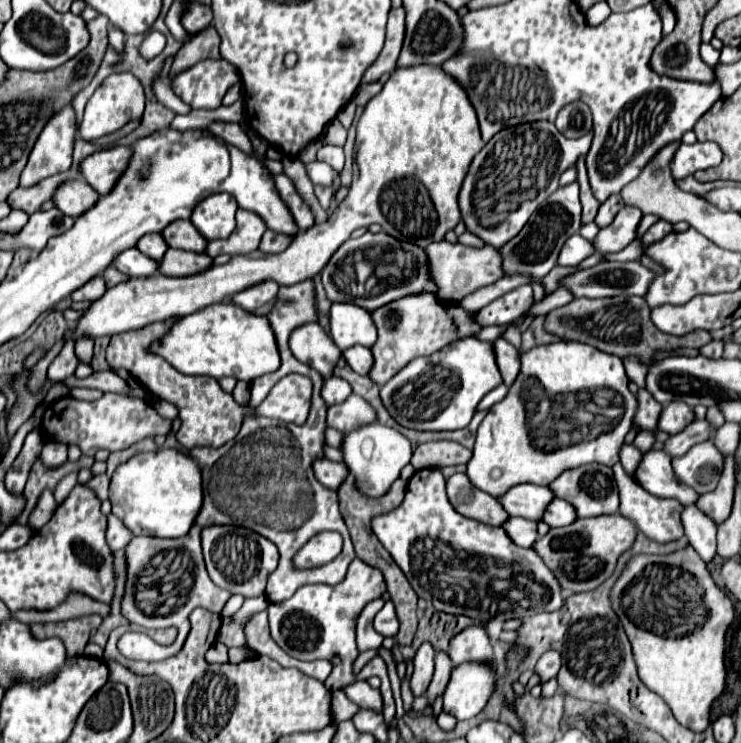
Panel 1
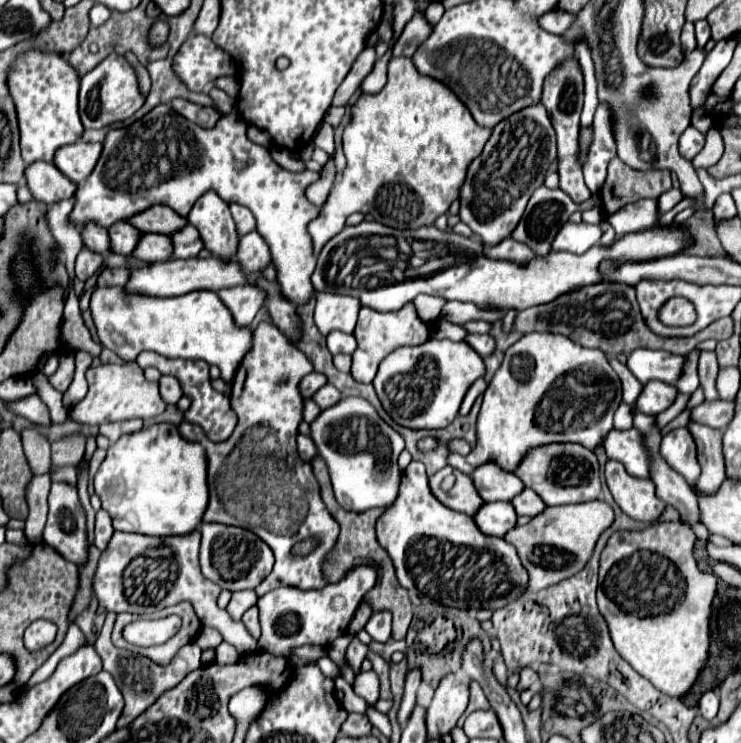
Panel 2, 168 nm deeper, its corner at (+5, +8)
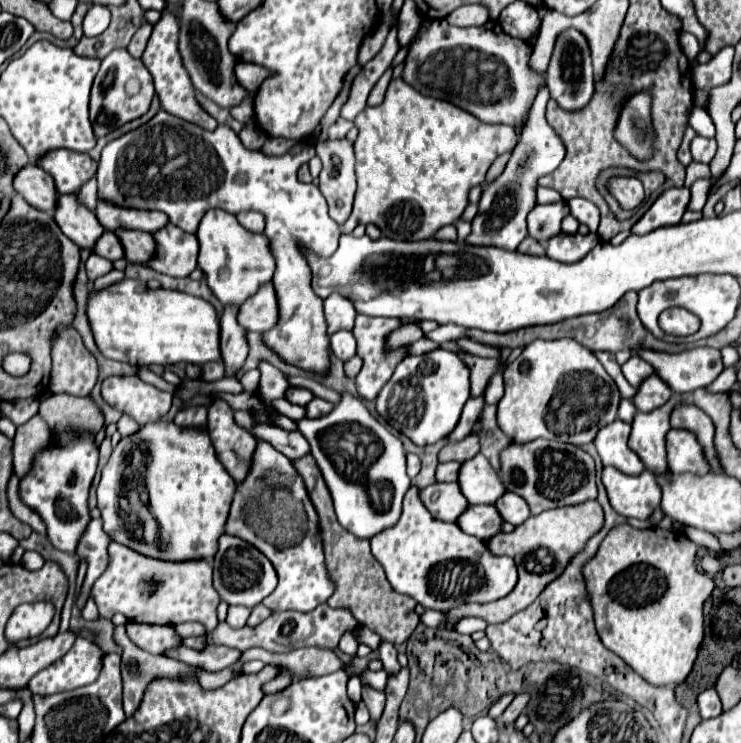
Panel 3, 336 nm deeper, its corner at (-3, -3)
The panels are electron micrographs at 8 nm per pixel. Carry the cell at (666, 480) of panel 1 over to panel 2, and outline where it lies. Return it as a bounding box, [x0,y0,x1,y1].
[604,429,650,479]

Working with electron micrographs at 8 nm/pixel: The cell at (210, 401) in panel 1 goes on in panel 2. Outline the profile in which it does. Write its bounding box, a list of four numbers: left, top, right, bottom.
[138,351,236,441]

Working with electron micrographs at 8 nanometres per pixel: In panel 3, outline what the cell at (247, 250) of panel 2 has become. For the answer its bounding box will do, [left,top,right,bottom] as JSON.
[238,282,278,332]

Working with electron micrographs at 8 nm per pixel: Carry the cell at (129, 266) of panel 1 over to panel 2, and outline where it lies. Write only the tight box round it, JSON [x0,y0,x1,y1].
[82,225,112,255]

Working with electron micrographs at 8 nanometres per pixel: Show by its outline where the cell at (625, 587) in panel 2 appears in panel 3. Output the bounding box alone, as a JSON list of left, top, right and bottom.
[582,524,714,686]

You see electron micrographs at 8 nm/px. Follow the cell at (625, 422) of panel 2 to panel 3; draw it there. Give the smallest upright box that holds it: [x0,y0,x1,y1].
[618,398,636,424]

